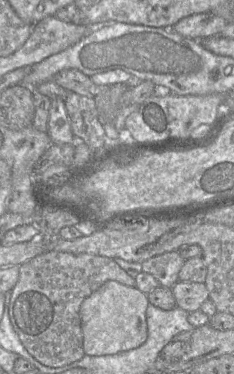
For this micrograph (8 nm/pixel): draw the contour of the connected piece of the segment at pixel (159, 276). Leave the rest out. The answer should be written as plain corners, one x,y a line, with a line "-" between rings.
177,251
164,252
141,263
142,271
154,276
159,285
172,288
185,260

